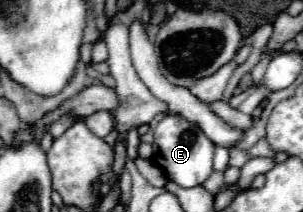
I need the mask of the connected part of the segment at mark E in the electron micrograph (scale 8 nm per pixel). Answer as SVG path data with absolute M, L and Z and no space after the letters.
M165 115L153 135L153 163L165 171L167 179L181 187L197 187L213 173L215 145L195 123L189 123L179 115Z

